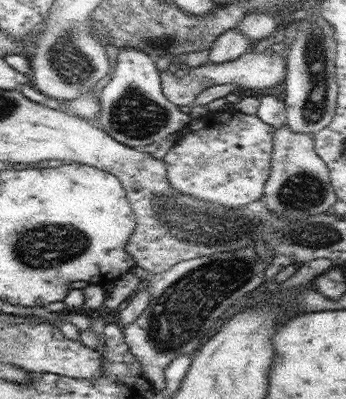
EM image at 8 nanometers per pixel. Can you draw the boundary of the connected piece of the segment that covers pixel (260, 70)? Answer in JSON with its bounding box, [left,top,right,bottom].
[160,50,286,106]

